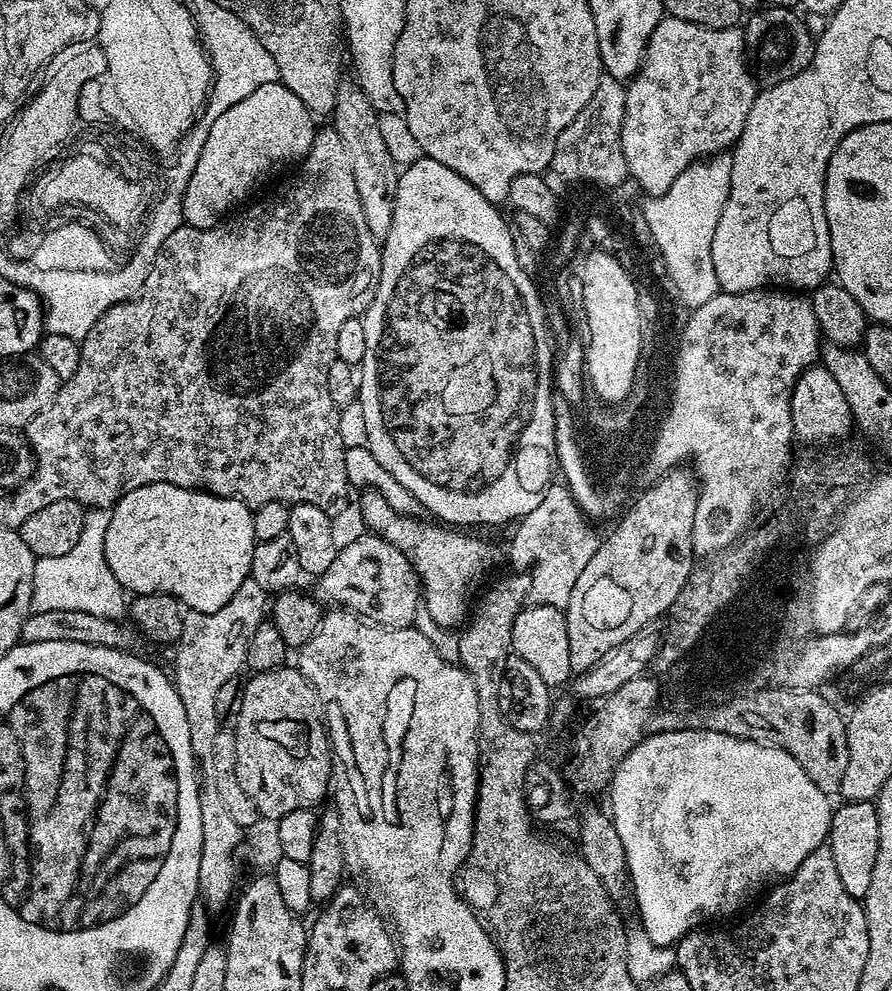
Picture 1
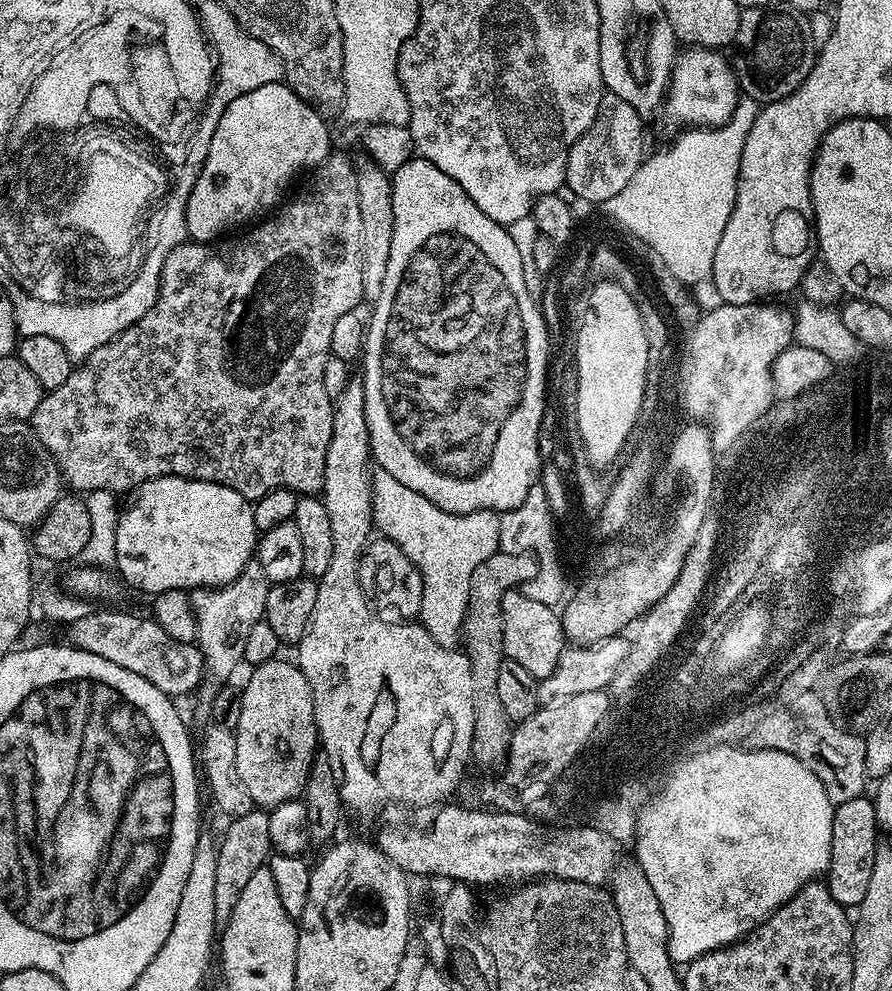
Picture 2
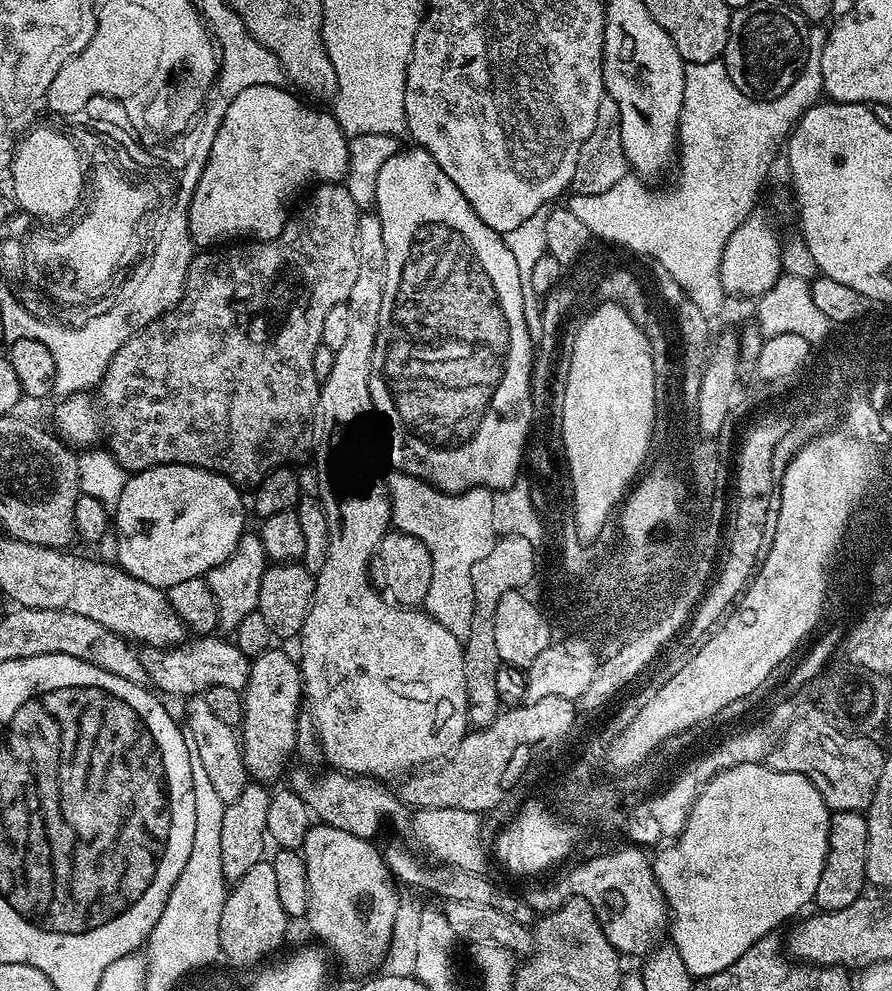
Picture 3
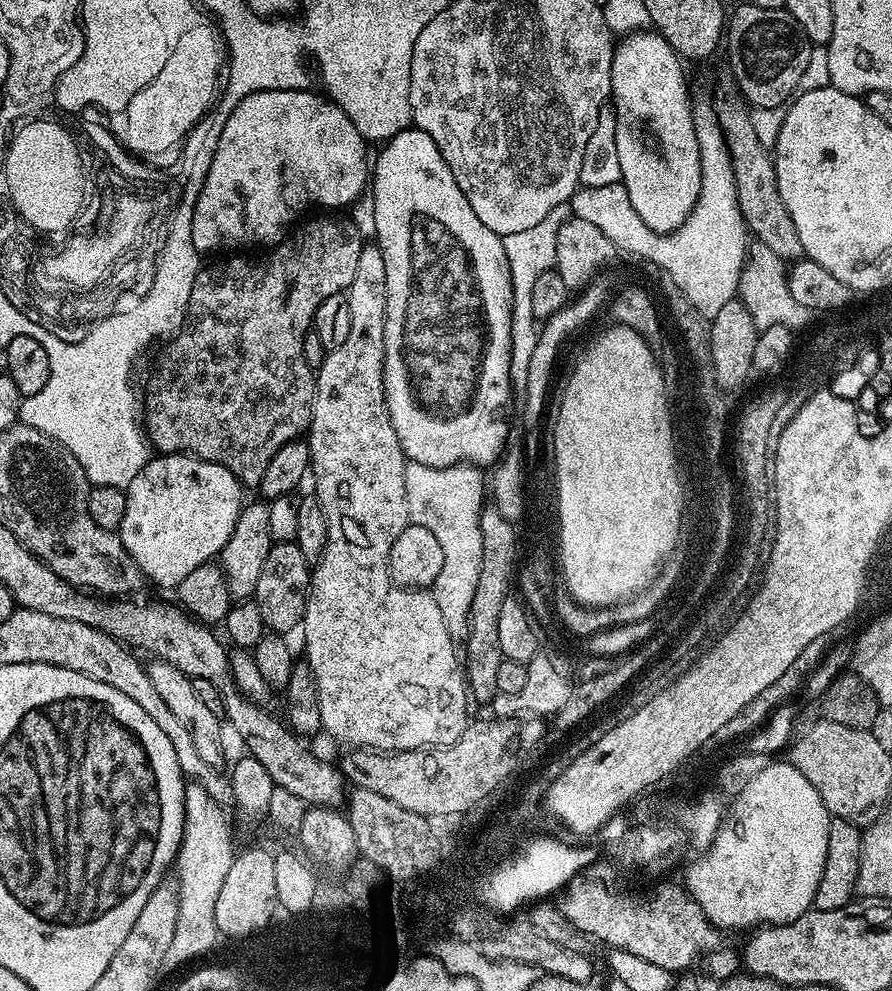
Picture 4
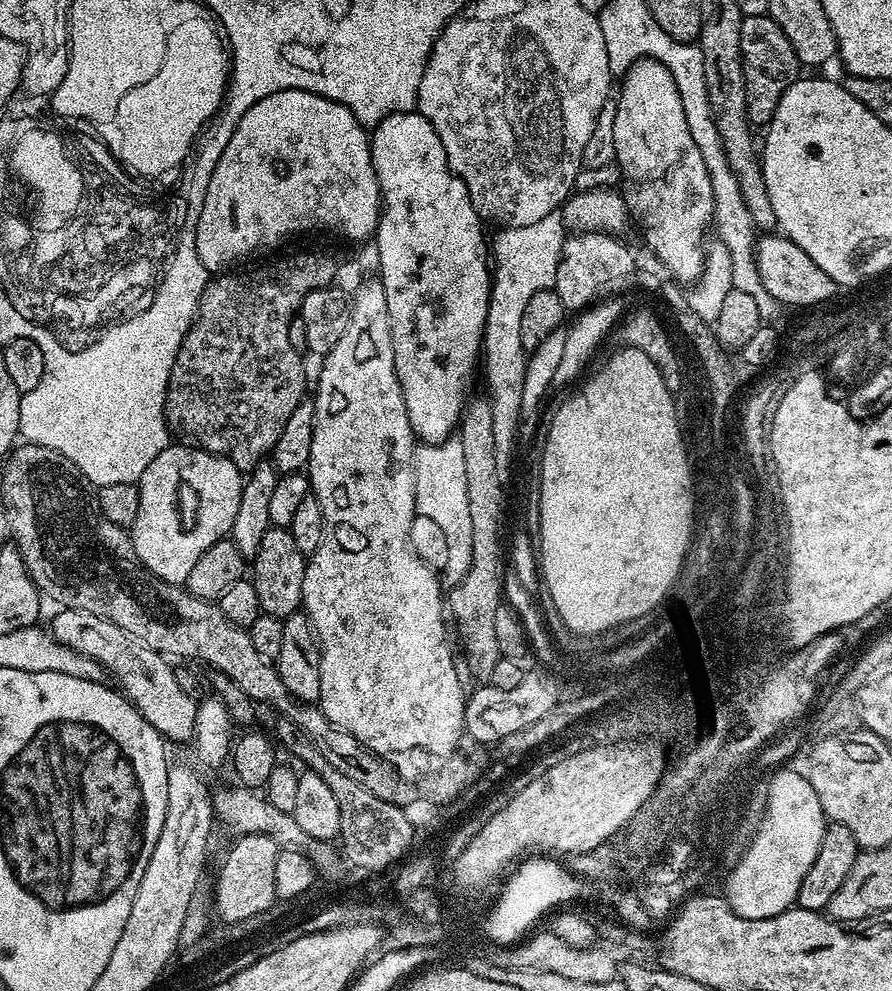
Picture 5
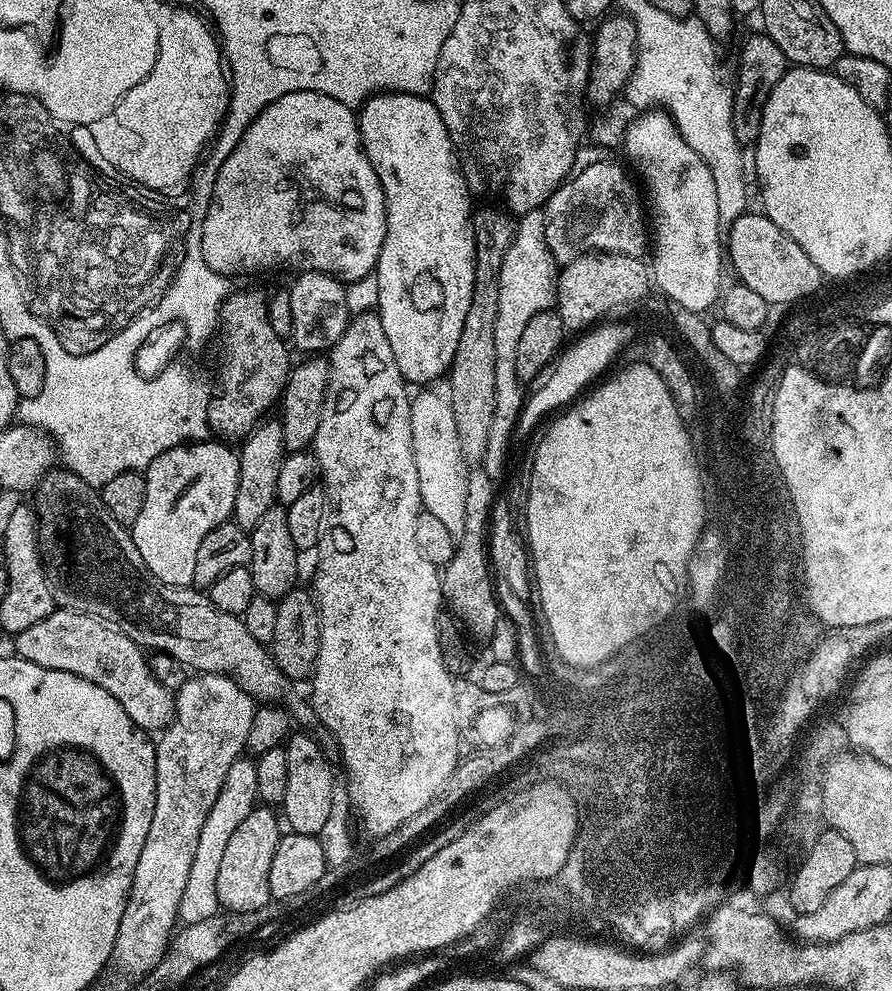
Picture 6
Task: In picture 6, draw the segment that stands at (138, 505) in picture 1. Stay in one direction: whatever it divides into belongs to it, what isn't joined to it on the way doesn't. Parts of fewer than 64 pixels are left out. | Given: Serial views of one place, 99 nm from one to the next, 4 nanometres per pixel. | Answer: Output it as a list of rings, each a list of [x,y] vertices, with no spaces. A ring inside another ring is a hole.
[[[216,438],[180,444],[158,454],[158,458],[154,458],[144,472],[146,502],[142,502],[142,514],[138,514],[138,522],[130,525],[132,541],[134,546],[138,546],[138,554],[142,554],[142,562],[146,562],[150,574],[172,588],[187,588],[192,584],[194,561],[198,559],[198,546],[202,546],[202,538],[206,538],[214,526],[225,523],[234,510],[240,457],[235,447],[227,446],[232,447]]]

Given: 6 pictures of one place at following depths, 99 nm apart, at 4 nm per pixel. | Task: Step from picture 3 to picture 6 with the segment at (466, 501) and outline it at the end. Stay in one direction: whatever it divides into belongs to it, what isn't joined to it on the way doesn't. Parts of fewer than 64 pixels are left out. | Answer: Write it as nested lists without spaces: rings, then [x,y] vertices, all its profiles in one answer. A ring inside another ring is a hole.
[[[441,378],[411,397],[412,413],[412,449],[414,462],[418,466],[418,486],[423,511],[433,514],[444,523],[446,530],[454,537],[460,537],[465,529],[466,494],[462,489],[468,481],[469,467],[467,457],[461,452],[461,442],[456,437],[454,410],[450,398],[450,386],[447,379]]]

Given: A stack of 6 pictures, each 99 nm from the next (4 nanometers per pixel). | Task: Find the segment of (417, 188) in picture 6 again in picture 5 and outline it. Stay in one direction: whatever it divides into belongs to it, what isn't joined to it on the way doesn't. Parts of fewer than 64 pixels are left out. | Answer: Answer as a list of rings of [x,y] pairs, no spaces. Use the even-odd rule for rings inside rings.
[[[395,112],[376,125],[370,132],[372,161],[376,177],[380,183],[380,223],[376,225],[374,239],[380,255],[378,279],[386,290],[386,310],[390,318],[390,338],[394,346],[394,370],[398,374],[398,382],[402,386],[402,394],[406,402],[406,414],[410,418],[413,437],[425,444],[441,444],[457,431],[461,415],[466,407],[464,391],[472,380],[472,371],[476,368],[476,359],[481,359],[482,345],[488,326],[488,306],[492,303],[492,272],[490,271],[490,248],[484,245],[484,228],[480,215],[470,202],[470,194],[466,186],[450,170],[446,150],[442,150],[442,138],[430,126],[428,119],[421,112]]]

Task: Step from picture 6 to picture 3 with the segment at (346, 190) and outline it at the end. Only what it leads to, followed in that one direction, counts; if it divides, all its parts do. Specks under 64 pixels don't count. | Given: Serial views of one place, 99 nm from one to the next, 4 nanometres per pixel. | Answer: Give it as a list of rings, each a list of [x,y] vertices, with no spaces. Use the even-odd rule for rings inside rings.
[[[267,84],[266,86],[250,86],[230,102],[226,109],[226,118],[222,118],[222,126],[218,126],[218,134],[214,134],[214,146],[210,146],[210,158],[206,158],[206,170],[202,170],[202,178],[198,178],[198,186],[194,186],[194,194],[190,198],[190,210],[188,211],[188,225],[190,226],[190,238],[193,245],[200,250],[208,250],[213,246],[223,245],[225,242],[263,242],[278,238],[282,234],[286,223],[284,207],[296,196],[299,188],[307,189],[312,185],[331,184],[345,179],[348,173],[348,163],[350,157],[349,137],[345,136],[340,129],[335,115],[331,111],[319,112],[311,103],[305,102],[299,95],[291,96],[287,92],[287,87]]]

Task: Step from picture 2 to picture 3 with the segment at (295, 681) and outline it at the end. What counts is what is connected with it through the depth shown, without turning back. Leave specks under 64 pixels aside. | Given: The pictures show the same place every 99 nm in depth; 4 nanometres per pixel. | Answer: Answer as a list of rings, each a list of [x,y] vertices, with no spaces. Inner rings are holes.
[[[273,646],[267,652],[252,660],[250,678],[243,690],[244,720],[240,723],[238,735],[244,749],[244,765],[249,777],[253,781],[265,786],[271,785],[271,780],[276,780],[284,772],[288,759],[293,759],[296,747],[294,746],[294,734],[298,714],[302,711],[304,700],[304,681],[300,678],[300,665],[295,659],[292,660],[279,646]]]

